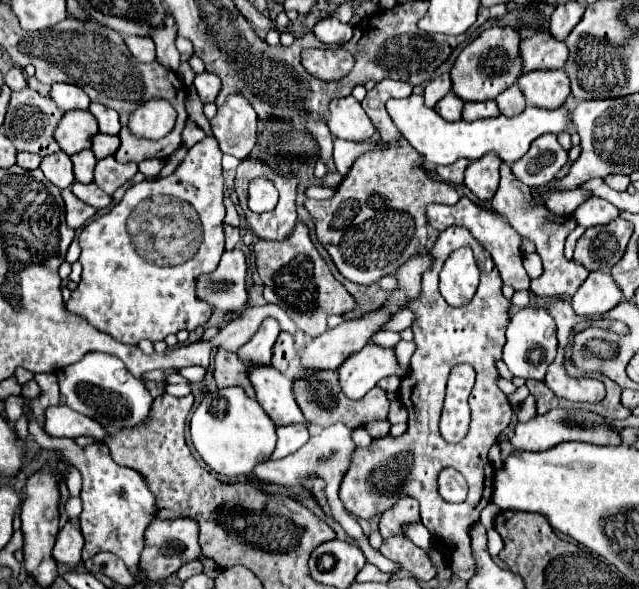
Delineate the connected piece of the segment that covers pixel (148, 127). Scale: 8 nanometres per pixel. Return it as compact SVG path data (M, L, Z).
M152 98L132 110L128 118L128 130L146 140L160 140L172 132L176 124L176 110L164 98Z

